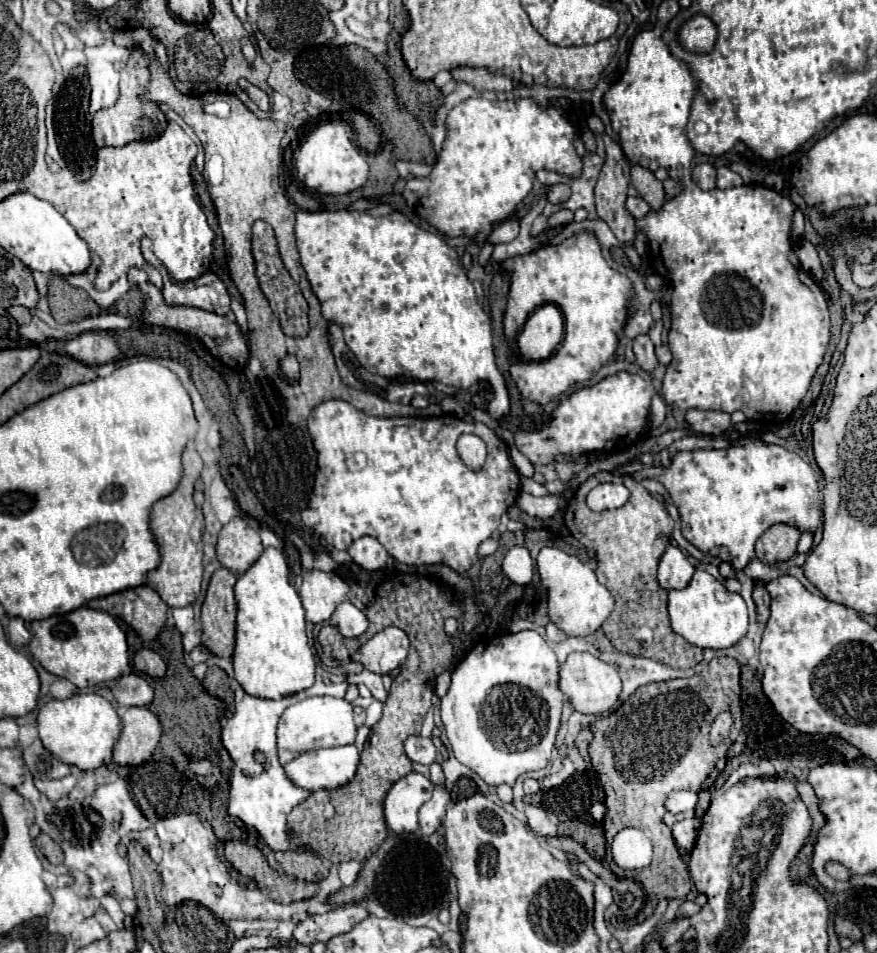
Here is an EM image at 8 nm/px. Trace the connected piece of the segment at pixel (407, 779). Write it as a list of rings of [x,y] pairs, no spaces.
[[[408,773],[392,785],[384,799],[386,823],[394,833],[414,833],[418,829],[418,809],[432,797],[434,785],[422,773]]]

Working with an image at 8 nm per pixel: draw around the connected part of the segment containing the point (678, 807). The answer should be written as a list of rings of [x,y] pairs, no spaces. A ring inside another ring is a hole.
[[[672,791],[666,797],[664,807],[666,807],[666,811],[676,815],[676,813],[684,813],[684,811],[694,811],[696,801],[698,801],[698,795],[694,791]]]

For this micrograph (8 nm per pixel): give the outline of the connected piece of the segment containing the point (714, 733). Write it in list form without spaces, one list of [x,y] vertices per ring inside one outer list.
[[[722,711],[714,719],[714,723],[712,723],[712,729],[710,729],[710,745],[722,743],[728,737],[730,727],[732,727],[732,713],[730,711]]]

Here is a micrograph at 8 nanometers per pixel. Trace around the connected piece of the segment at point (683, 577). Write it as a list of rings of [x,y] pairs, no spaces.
[[[670,545],[664,555],[660,557],[658,565],[658,583],[666,591],[670,589],[684,589],[694,575],[694,567],[686,559],[686,555],[676,547]]]

